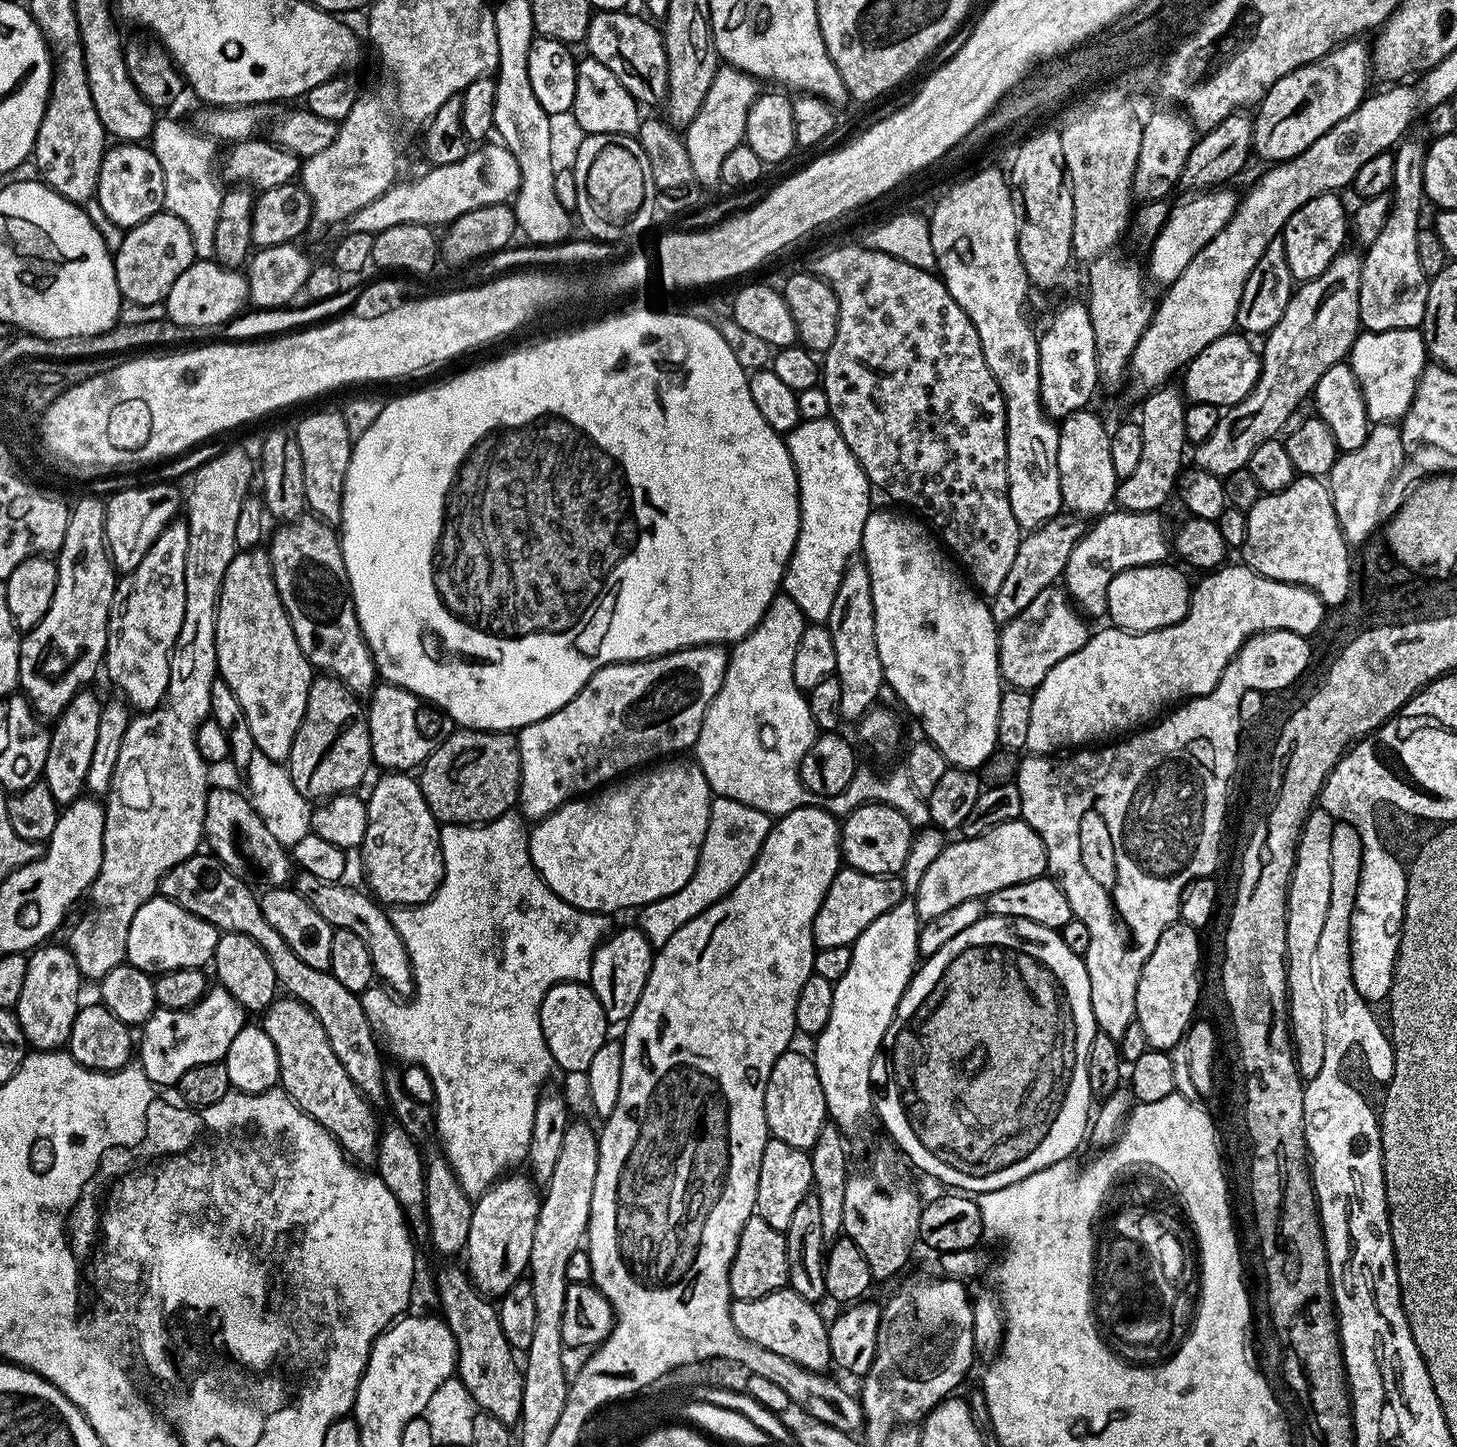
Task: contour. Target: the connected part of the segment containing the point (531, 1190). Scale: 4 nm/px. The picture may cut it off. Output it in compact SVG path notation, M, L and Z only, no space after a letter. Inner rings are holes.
M512 1174L501 1175L499 1180L496 1180L487 1188L480 1196L475 1197L472 1206L472 1217L470 1218L470 1234L468 1235L468 1246L466 1249L466 1257L468 1256L468 1264L466 1263L466 1271L473 1284L485 1297L499 1298L503 1296L506 1290L510 1290L510 1286L514 1286L528 1271L528 1263L530 1262L530 1250L533 1245L535 1220L539 1216L539 1208L541 1203L541 1193L538 1191L537 1185L534 1183L531 1175L524 1174L524 1176L508 1176Z

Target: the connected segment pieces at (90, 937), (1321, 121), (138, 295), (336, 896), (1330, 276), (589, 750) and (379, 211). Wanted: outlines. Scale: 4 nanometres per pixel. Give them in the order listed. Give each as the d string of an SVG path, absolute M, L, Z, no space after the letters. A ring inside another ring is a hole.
M228 448L225 452L217 454L213 460L208 460L196 472L196 481L192 484L192 489L186 492L186 519L188 522L188 533L190 534L190 550L186 550L186 614L182 618L182 630L176 639L176 649L172 652L172 665L170 666L170 678L166 686L166 694L160 699L160 704L156 708L151 708L149 712L140 712L133 715L131 722L126 730L126 738L122 738L122 750L118 753L118 763L114 765L114 778L112 779L112 789L109 790L106 799L103 801L104 812L102 811L102 866L100 873L94 878L92 887L86 893L88 900L88 909L84 912L84 917L72 928L66 940L66 947L72 952L74 962L78 966L81 977L92 979L92 982L99 982L110 970L117 968L119 964L125 963L128 951L126 950L126 938L130 938L130 922L134 922L134 914L146 901L153 899L157 895L160 887L160 879L169 872L178 862L186 858L197 855L197 848L201 841L205 839L204 835L204 814L207 806L207 796L209 792L208 784L208 763L198 754L198 742L196 741L196 731L203 720L209 719L212 707L210 706L210 686L218 678L216 671L216 611L218 610L218 598L220 597L220 587L222 578L226 578L226 566L236 557L237 547L235 544L234 530L238 521L238 514L241 513L242 504L250 495L250 489L253 480L254 484L254 460L247 456L240 448Z
M1353 38L1337 44L1335 50L1328 52L1322 59L1313 64L1303 64L1298 70L1278 78L1278 82L1270 86L1270 90L1254 112L1252 146L1257 157L1260 155L1262 159L1268 160L1267 162L1292 160L1305 152L1311 144L1318 142L1318 138L1322 138L1326 130L1338 126L1342 118L1354 114L1354 110L1366 99L1366 93L1369 91L1370 52L1362 41L1363 39Z
M161 210L121 236L124 237L120 245L114 248L114 270L121 297L129 304L164 304L178 276L196 260L190 230L186 230L182 218L174 218L174 214Z
M303 870L295 873L294 887L297 894L306 898L306 902L310 902L310 906L314 906L314 910L318 910L318 914L322 914L322 918L326 918L333 929L345 928L366 942L366 950L370 950L370 962L374 962L376 976L384 979L381 980L383 987L397 998L411 997L416 990L416 983L412 977L410 954L398 930L390 922L388 912L367 891L343 882L319 880L314 878L314 874Z
M1341 250L1326 266L1322 274L1312 280L1305 280L1293 291L1290 302L1282 318L1272 327L1261 347L1261 362L1259 380L1254 390L1242 402L1232 405L1221 413L1218 425L1210 434L1210 438L1197 445L1194 449L1193 463L1208 472L1221 478L1234 473L1240 468L1247 467L1250 455L1256 446L1270 439L1275 439L1284 424L1289 420L1294 410L1306 400L1313 389L1316 388L1318 379L1334 364L1341 363L1350 353L1356 337L1361 331L1358 298L1360 297L1360 271L1364 265L1361 253Z
M702 644L695 648L680 648L676 652L671 652L670 654L666 654L665 656L654 656L650 660L628 660L624 664L608 664L604 668L599 668L593 676L588 679L586 682L586 686L582 686L582 690L578 690L578 694L574 698L570 698L570 702L566 702L566 706L562 706L556 711L554 714L550 714L546 718L542 718L538 722L534 722L533 724L527 724L526 727L519 729L518 739L520 742L520 798L518 801L518 811L523 817L525 821L535 822L541 820L542 818L546 818L550 815L554 810L558 810L562 807L570 799L583 797L585 794L595 793L597 790L605 787L609 782L615 781L617 778L623 777L625 774L631 773L633 769L637 766L648 766L653 762L659 761L661 758L667 757L669 754L684 754L687 750L695 749L696 747L696 739L698 738L698 734L702 730L702 722L704 721L704 715L706 714L706 710L710 706L710 702L713 698L718 694L718 690L722 686L722 682L724 681L724 675L726 674L726 670L728 669L728 658L729 653L725 651L723 647L717 646L715 644Z
M484 142L473 147L458 162L450 162L450 166L441 168L432 166L425 176L412 180L409 184L397 182L391 188L387 188L370 206L362 206L346 222L347 231L371 232L373 234L382 230L390 230L390 226L402 226L403 224L427 224L429 226L447 226L462 214L470 214L470 210L478 210L478 206L490 206L491 204L503 204L511 201L516 195L520 185L520 171L518 162L514 162L514 154L499 142Z

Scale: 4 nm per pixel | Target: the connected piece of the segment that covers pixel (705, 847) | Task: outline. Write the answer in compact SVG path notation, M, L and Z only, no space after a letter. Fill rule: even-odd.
M716 796L711 801L706 838L700 847L698 866L690 882L686 882L682 890L666 898L658 898L639 909L638 927L646 934L653 949L659 950L663 944L670 942L670 938L674 938L674 934L682 930L686 922L690 922L690 918L702 914L710 905L722 899L727 892L732 892L734 886L742 882L742 878L746 878L750 866L762 850L762 842L766 842L770 834L773 823L773 817L754 806L746 806L725 796Z

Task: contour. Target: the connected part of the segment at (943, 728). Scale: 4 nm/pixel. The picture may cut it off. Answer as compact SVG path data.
M869 511L862 520L864 533L862 534L860 546L862 549L862 563L868 567L870 582L872 583L874 638L878 642L878 658L882 658L885 685L893 689L895 699L899 703L904 703L920 719L920 728L924 731L921 733L931 744L938 746L938 750L942 750L942 754L948 759L951 767L978 770L984 765L986 758L990 758L990 754L995 752L998 747L996 743L996 735L998 734L998 702L1000 701L1000 693L1002 691L1002 681L1000 679L1000 638L998 626L992 617L989 601L965 579L961 569L949 559L945 549L942 547L941 541L933 535L927 523L921 522L915 515L912 515L913 517L903 516L900 512L871 512Z

